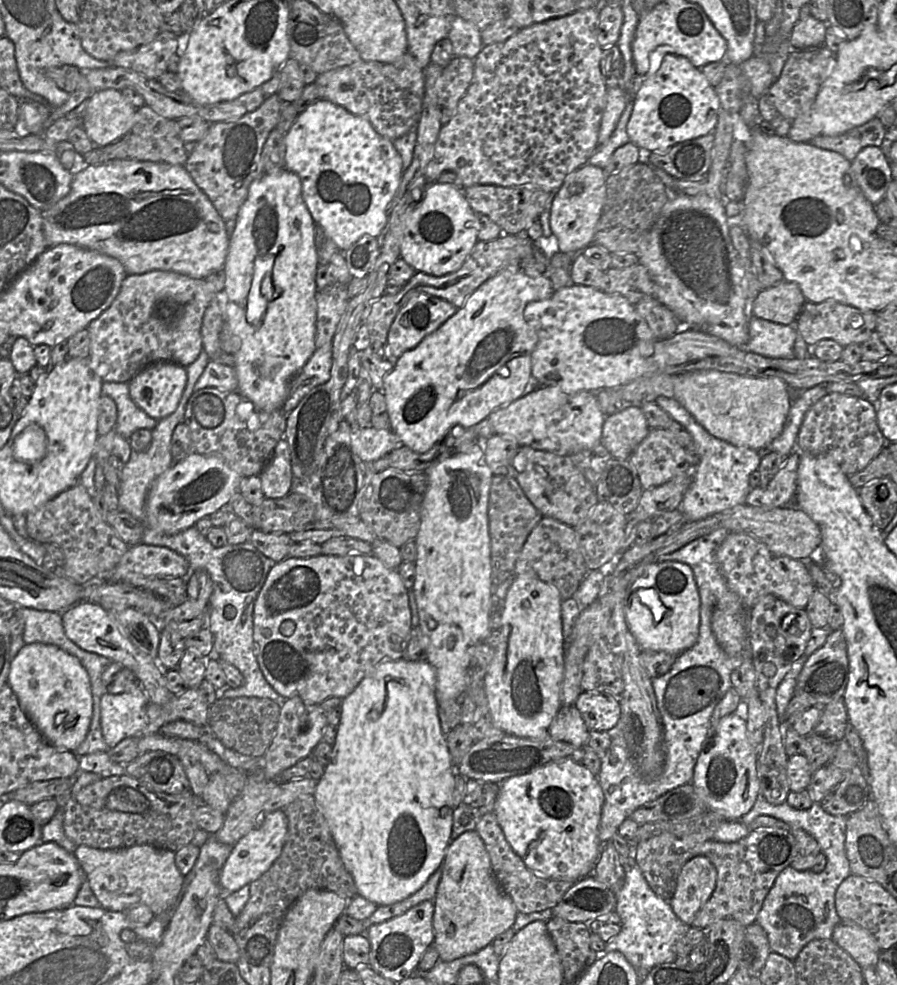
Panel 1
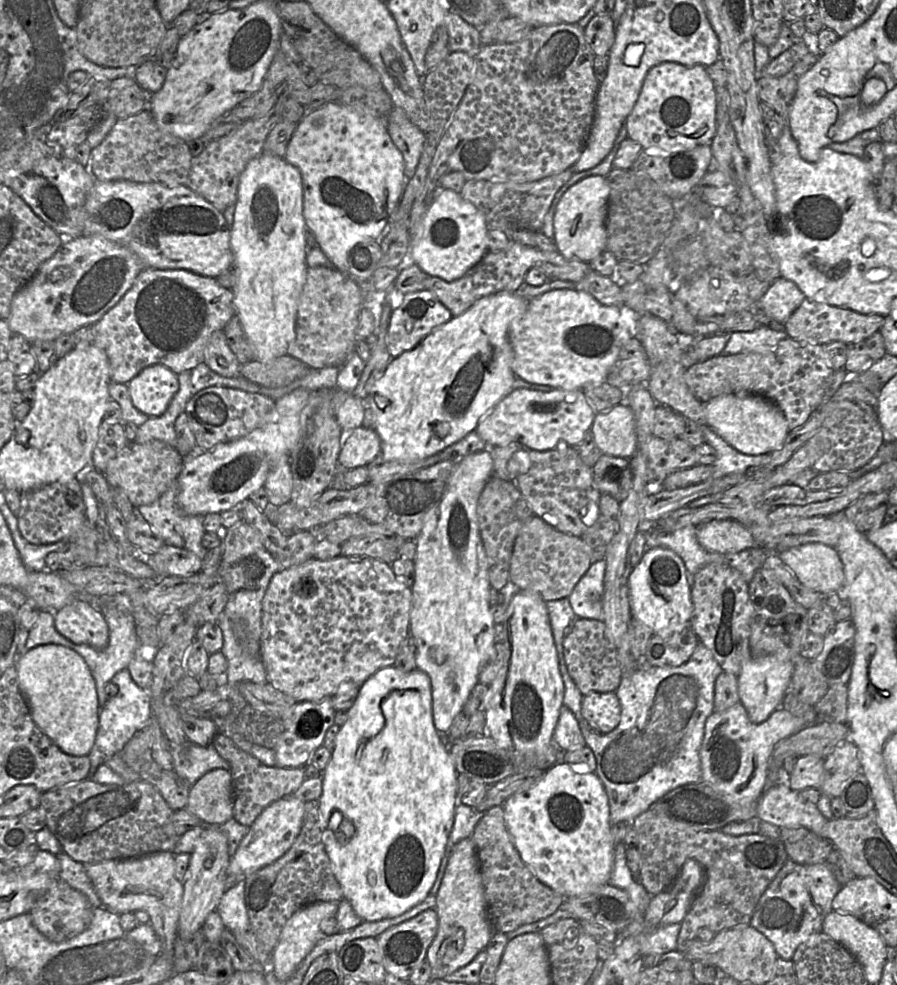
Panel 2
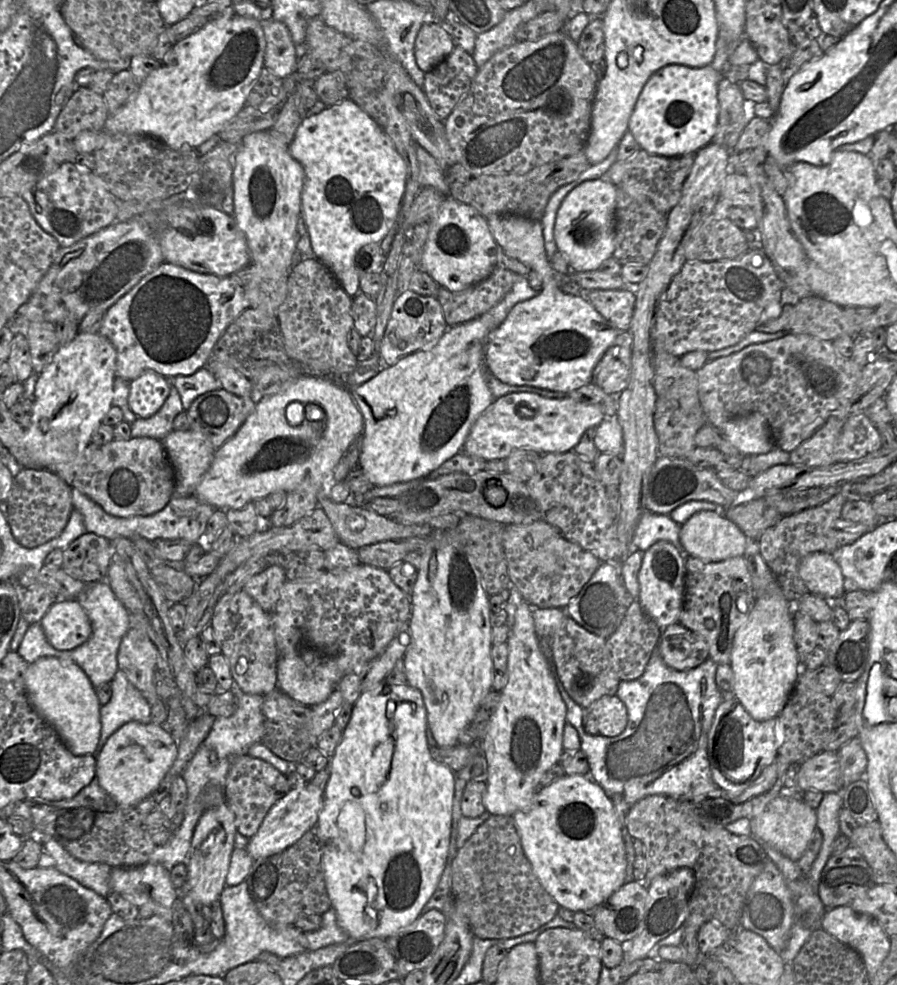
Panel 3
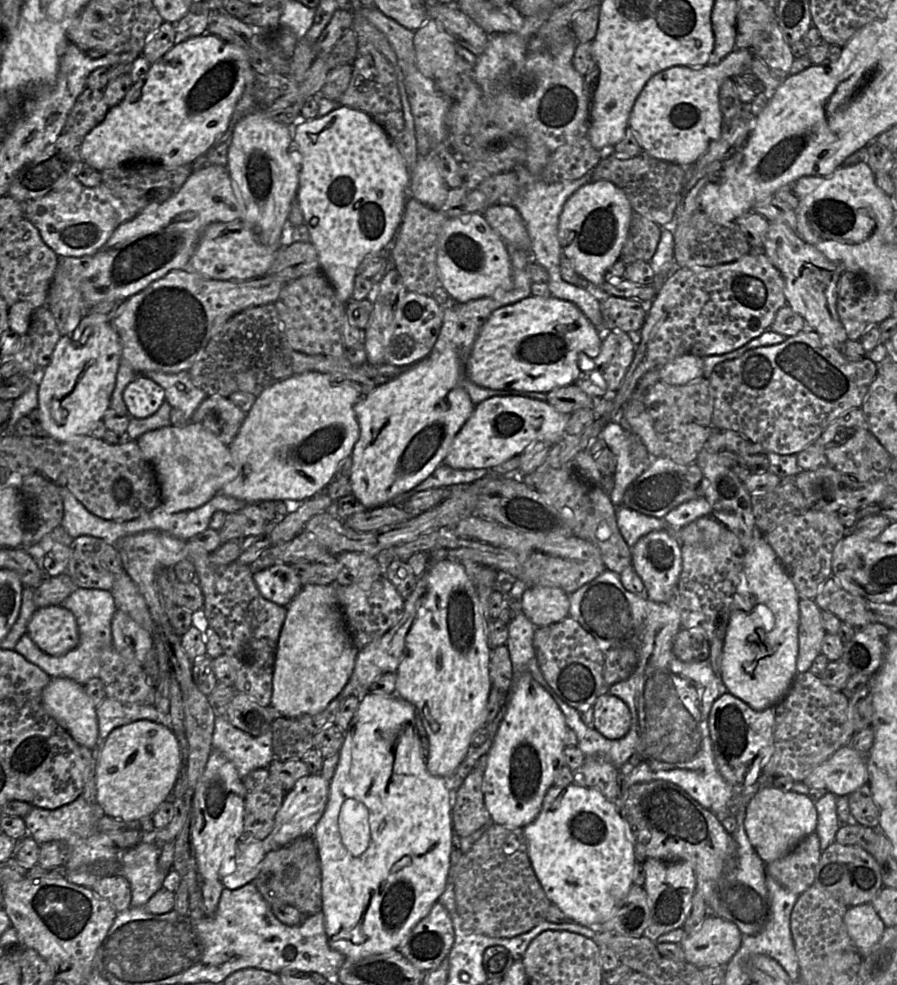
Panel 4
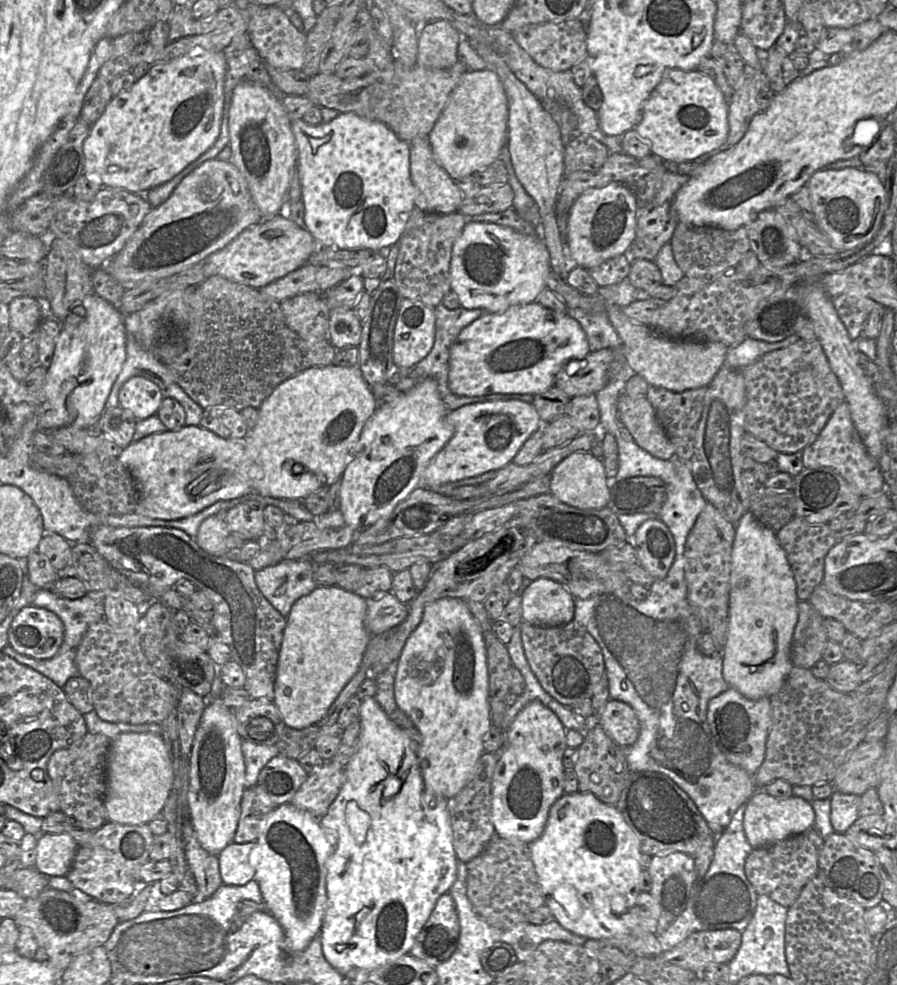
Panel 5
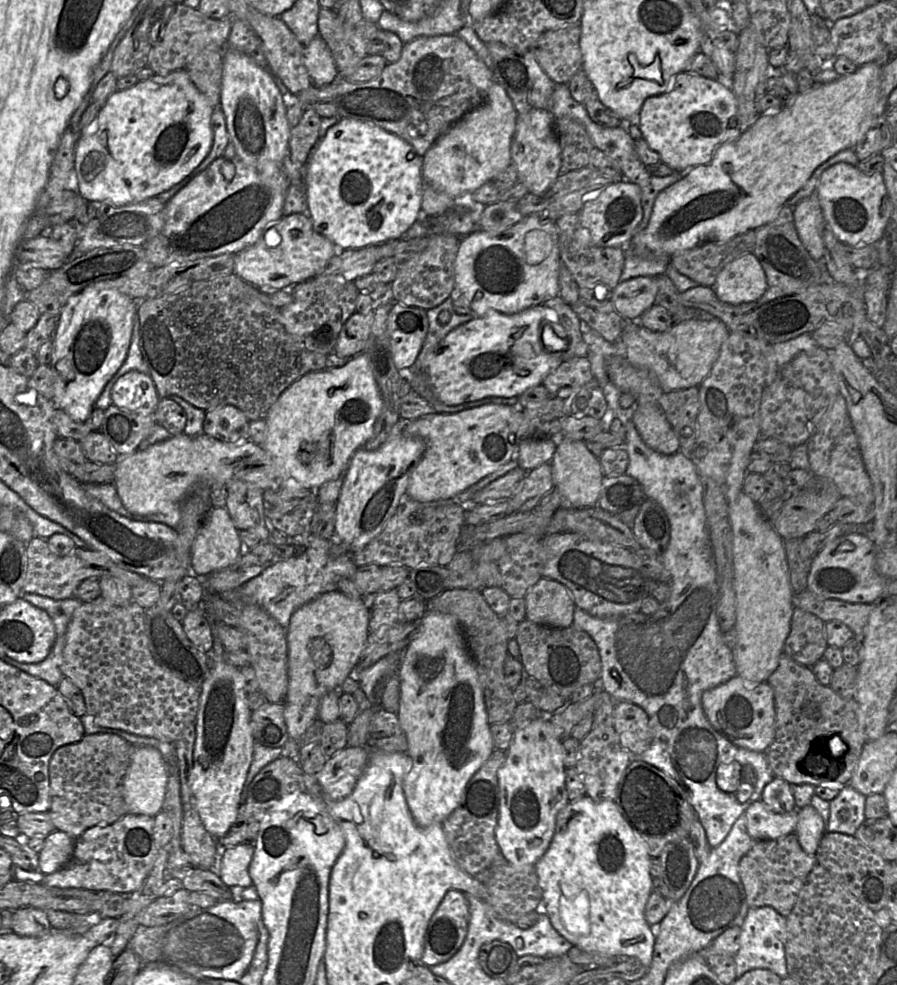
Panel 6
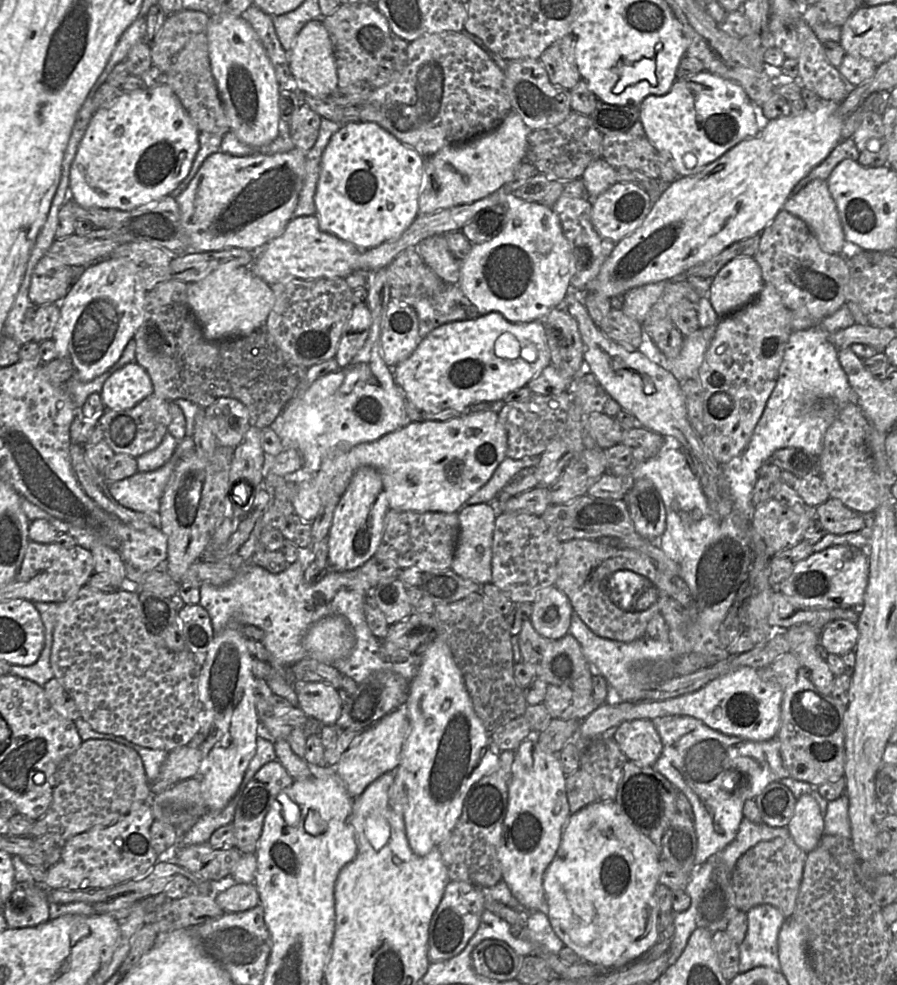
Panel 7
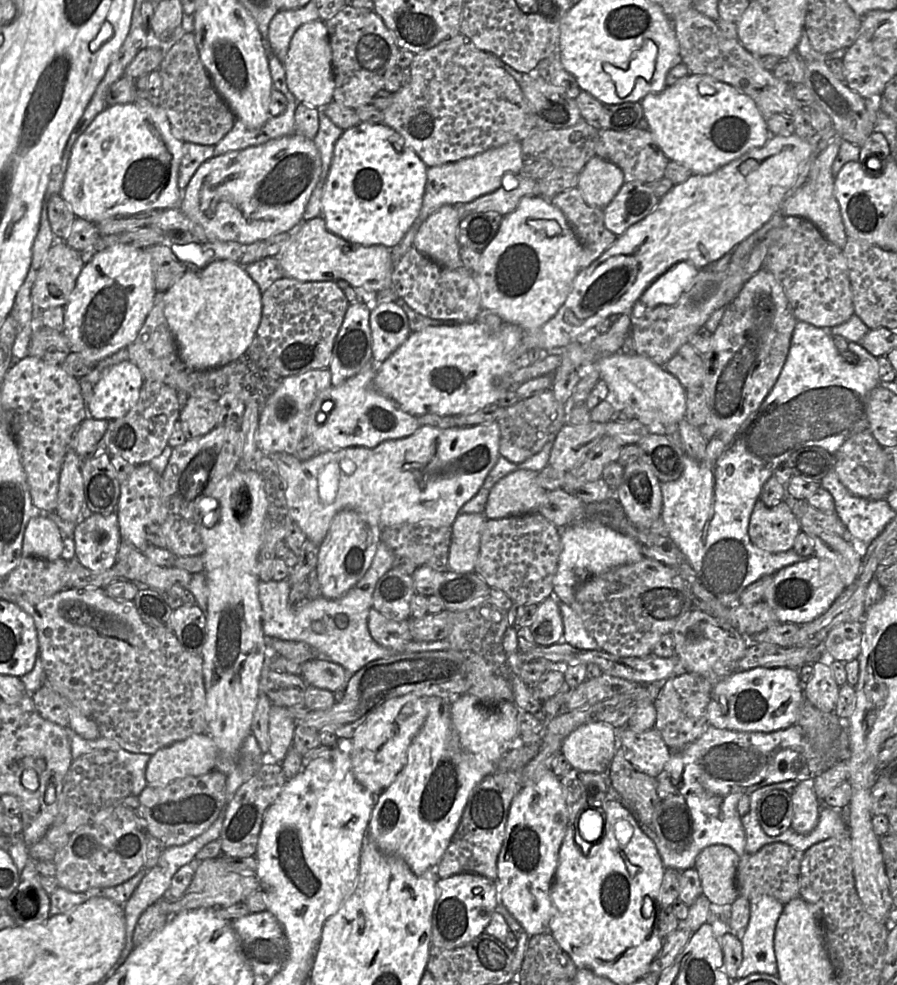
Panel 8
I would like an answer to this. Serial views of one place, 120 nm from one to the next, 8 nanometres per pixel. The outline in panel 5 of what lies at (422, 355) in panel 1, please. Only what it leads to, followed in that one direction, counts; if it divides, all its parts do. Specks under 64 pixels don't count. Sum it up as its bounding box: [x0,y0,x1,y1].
[339,378,452,531]

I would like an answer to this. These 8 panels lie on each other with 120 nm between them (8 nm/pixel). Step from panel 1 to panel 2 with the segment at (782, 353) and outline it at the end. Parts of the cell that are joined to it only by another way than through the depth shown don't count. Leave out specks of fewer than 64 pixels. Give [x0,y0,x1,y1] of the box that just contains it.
[722,325,787,354]

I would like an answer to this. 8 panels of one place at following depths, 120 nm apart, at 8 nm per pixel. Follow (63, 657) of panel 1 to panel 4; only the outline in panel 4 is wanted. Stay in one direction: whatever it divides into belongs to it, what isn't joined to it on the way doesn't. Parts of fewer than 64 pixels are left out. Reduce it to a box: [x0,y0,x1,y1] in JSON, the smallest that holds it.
[42,678,100,750]

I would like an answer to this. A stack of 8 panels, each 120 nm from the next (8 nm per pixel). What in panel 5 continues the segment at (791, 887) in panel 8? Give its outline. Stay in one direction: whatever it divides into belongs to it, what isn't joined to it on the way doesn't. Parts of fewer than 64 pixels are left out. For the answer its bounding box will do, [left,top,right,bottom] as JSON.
[744,828,824,908]

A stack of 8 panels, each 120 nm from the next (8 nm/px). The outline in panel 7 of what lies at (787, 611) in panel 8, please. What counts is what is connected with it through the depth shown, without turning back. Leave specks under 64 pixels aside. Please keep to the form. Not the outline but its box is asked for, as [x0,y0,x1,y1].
[777,545,868,608]

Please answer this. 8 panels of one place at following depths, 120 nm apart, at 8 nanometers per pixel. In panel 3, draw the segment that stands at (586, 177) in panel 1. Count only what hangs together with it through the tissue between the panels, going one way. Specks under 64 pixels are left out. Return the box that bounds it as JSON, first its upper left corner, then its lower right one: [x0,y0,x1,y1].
[554,177,617,271]

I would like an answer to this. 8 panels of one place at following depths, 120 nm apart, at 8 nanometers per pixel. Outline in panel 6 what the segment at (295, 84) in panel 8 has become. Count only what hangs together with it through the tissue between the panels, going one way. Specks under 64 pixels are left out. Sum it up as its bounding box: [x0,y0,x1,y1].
[303,34,339,85]

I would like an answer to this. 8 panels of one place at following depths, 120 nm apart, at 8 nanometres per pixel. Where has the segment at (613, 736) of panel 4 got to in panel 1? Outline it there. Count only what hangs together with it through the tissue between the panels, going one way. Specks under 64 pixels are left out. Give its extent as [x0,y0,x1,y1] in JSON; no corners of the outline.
[573,692,620,732]

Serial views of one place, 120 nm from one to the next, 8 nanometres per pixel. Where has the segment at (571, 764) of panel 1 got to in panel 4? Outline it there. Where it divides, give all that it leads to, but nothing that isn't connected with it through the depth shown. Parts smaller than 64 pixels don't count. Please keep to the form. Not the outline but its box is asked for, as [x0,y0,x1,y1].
[524,786,636,928]

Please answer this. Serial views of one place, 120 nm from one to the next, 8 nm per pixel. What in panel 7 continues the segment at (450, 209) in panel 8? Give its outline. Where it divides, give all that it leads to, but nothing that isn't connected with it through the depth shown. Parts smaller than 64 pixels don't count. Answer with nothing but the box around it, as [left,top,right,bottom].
[417,235,460,285]

